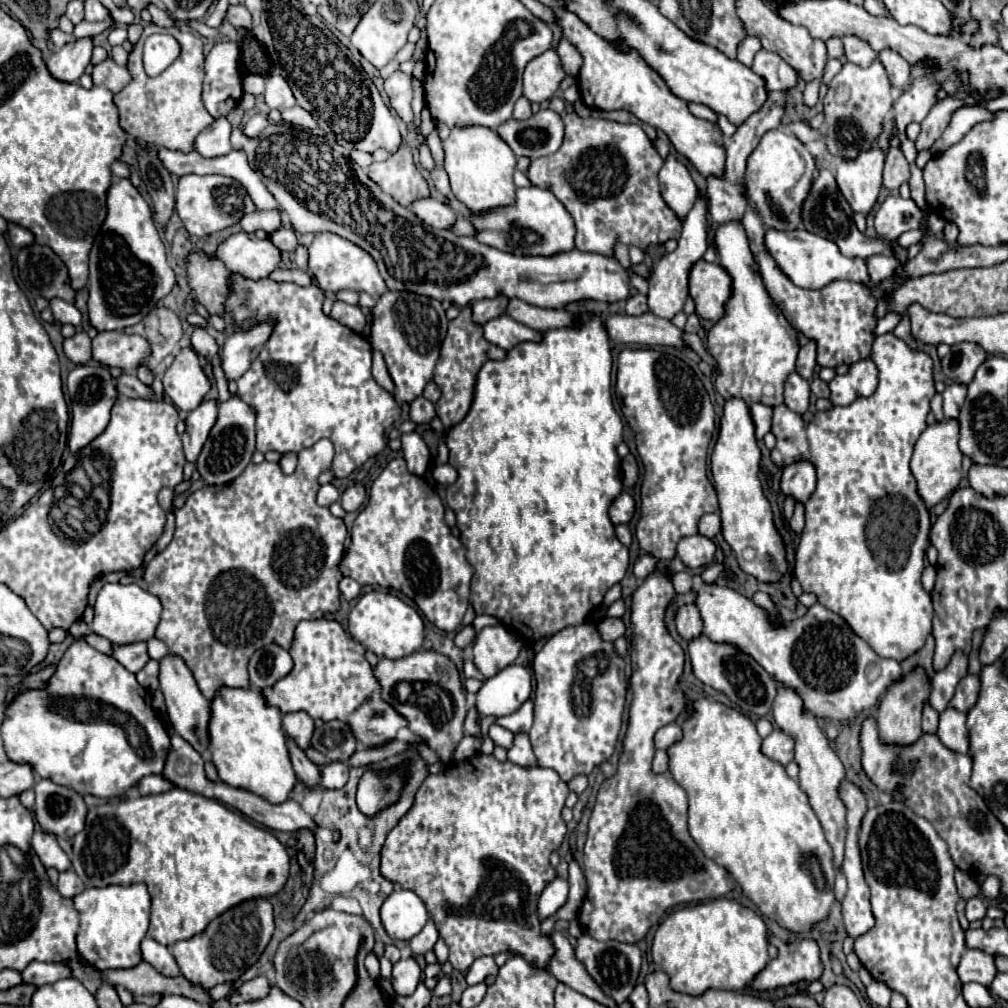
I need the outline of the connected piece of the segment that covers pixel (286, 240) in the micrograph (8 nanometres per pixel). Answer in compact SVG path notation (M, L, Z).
M279 228L269 238L281 252L295 252L295 248L297 248L297 238L291 228Z

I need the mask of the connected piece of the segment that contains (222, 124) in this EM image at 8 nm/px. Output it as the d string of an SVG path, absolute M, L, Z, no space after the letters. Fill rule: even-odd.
M219 118L215 120L209 128L205 128L197 140L195 140L195 150L205 156L205 158L215 158L215 156L223 156L231 152L231 122L227 118Z

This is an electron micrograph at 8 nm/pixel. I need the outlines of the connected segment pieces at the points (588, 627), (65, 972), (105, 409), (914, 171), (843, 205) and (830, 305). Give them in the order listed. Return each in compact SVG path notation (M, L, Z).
M579 624L579 626L567 626L563 630L559 630L557 634L553 634L545 644L543 648L535 654L533 658L533 676L535 676L535 724L529 732L529 738L531 738L531 746L533 746L533 752L539 760L539 766L545 766L545 768L553 768L561 780L569 782L573 776L577 774L591 774L591 770L595 766L599 766L601 762L609 760L613 750L615 750L615 744L617 744L617 736L619 736L619 730L621 730L621 716L623 716L623 708L625 708L625 696L627 696L627 680L625 680L625 660L615 652L615 646L613 642L605 642L601 636L599 636L599 630L597 626L593 624Z
M31 962L23 972L23 984L33 984L33 986L45 986L53 984L61 978L69 978L71 970L65 964L47 964L47 962Z
M77 366L67 378L67 390L71 398L71 432L69 432L69 450L75 454L85 448L95 436L99 436L109 424L109 412L117 400L117 390L113 376L103 366Z
M915 162L911 164L909 188L911 188L911 200L915 200L915 204L919 204L919 208L923 208L923 212L929 214L929 208L925 204L925 184L923 184L923 176L921 176L921 170L915 166Z
M823 168L815 174L815 180L811 184L811 192L807 194L807 200L803 202L803 226L807 232L835 242L839 246L839 250L843 252L843 256L849 256L849 258L869 258L873 254L891 256L889 242L869 238L857 230L855 220L853 220L853 210L847 204L847 200L843 198L843 194L839 192L839 186L835 182L833 172L827 168Z
M747 210L743 216L743 226L749 236L751 250L761 270L763 284L773 298L773 302L781 308L787 322L805 334L809 340L817 344L817 364L827 368L837 368L841 364L855 364L871 356L871 346L875 342L875 306L877 300L871 296L865 284L849 282L849 280L835 280L827 284L823 290L803 290L797 288L775 264L775 260L767 254L763 246L763 224L753 210Z

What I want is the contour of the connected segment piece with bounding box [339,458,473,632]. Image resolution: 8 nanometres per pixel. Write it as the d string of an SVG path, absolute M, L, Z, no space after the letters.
M395 458L387 464L387 468L379 474L379 478L371 486L369 504L353 522L351 528L351 546L339 562L339 570L343 576L357 580L361 586L375 584L381 588L401 590L409 596L425 618L435 624L439 630L455 632L461 626L465 610L469 606L469 582L473 576L473 568L463 554L463 544L455 538L449 526L443 520L443 504L439 494L429 488L419 476L411 474L405 466L403 458Z

